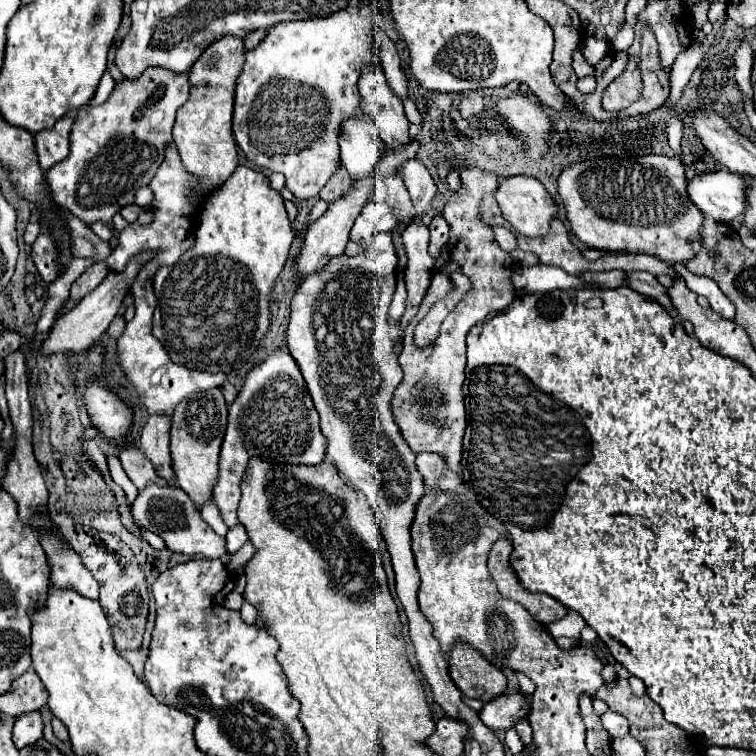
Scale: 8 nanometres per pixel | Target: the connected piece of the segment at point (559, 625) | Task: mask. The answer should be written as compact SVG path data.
M569 610L563 620L557 620L557 622L553 622L553 624L549 624L547 630L551 632L553 638L565 636L565 638L573 638L573 640L581 642L581 630L583 630L585 626L587 626L587 622L585 622L577 612Z

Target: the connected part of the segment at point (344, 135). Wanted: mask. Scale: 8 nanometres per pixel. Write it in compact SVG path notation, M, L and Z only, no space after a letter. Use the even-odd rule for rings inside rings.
M349 118L341 132L341 160L355 180L373 178L383 158L383 140L375 132L371 118Z

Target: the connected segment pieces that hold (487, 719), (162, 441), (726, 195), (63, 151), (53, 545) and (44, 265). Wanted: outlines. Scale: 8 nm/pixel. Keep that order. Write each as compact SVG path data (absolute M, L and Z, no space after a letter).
M509 690L493 698L479 712L481 722L491 730L509 730L531 710L529 698L521 690Z
M153 414L149 416L147 424L141 430L139 448L151 460L157 474L165 480L173 480L171 468L171 452L169 452L169 430L171 430L171 416L167 414Z
M719 168L711 174L697 174L689 180L687 192L705 216L719 222L743 220L747 182L739 174L731 174L727 168Z
M65 114L53 128L37 132L37 156L43 170L49 170L53 164L69 156L69 134L71 134L73 114Z
M39 534L39 538L41 538L41 546L49 558L51 582L61 588L71 586L79 594L83 594L91 600L99 600L99 584L93 580L91 572L87 572L83 568L79 554L75 550L71 550L65 540L57 542L55 536Z
M45 232L39 234L37 240L33 242L33 246L31 246L31 258L33 258L33 262L35 262L37 272L41 274L41 278L43 278L47 284L53 282L53 280L61 274L57 248L55 248L53 240L51 240Z

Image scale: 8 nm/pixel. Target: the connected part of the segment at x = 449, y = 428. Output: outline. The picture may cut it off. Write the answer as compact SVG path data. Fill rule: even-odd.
M463 168L459 170L463 188L455 192L445 210L443 218L449 222L449 242L443 248L441 258L435 262L433 282L429 292L417 312L417 316L409 322L405 330L405 344L399 356L399 364L403 368L403 380L393 396L393 414L399 424L403 438L409 448L417 452L439 452L447 458L451 470L459 470L459 460L463 456L463 434L467 428L467 410L465 410L465 394L461 384L465 382L465 336L477 324L483 322L491 312L501 312L515 298L517 290L511 282L511 274L515 270L513 258L509 252L501 250L495 242L493 228L481 220L481 198L485 194L493 194L499 188L499 180L495 174L485 172L481 168ZM461 270L471 280L471 290L461 298L461 302L451 310L451 314L443 320L439 336L427 348L413 346L413 330L421 320L421 314L427 314L427 300L439 298L439 280L449 272Z

